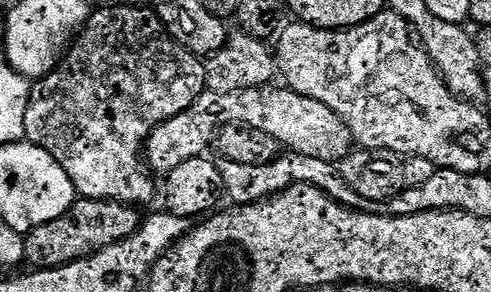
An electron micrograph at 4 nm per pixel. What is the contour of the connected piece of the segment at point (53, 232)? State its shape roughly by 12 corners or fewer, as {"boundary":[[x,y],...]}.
{"boundary":[[78,197],[25,235],[25,262],[50,270],[134,234],[136,205]]}

